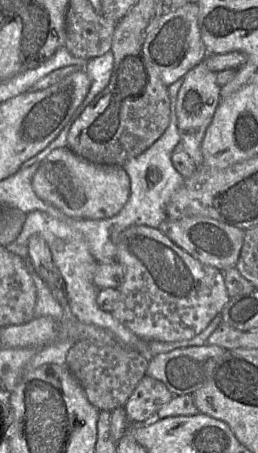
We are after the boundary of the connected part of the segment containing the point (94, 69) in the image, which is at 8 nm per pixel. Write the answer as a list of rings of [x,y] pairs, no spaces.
[[[111,51],[104,55],[90,59],[84,66],[84,71],[87,73],[91,85],[90,89],[76,112],[73,114],[71,121],[74,121],[84,108],[95,98],[97,94],[105,89],[108,85],[114,65],[114,56]]]

